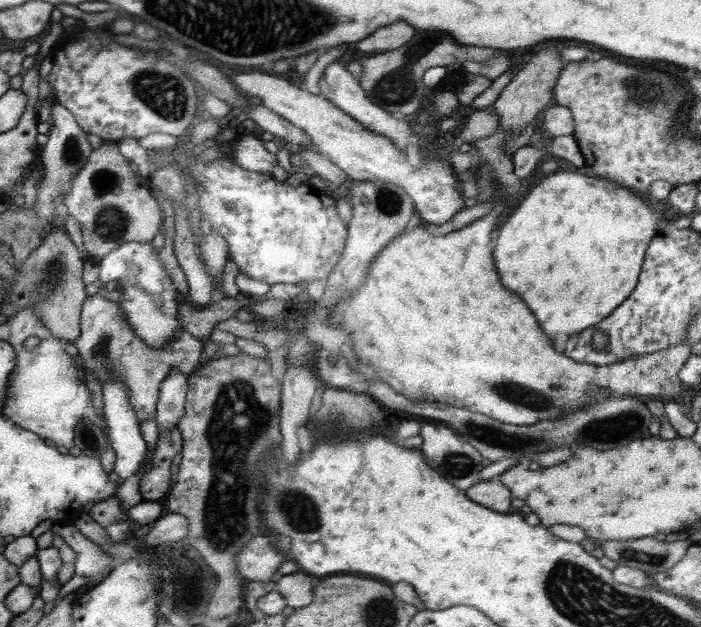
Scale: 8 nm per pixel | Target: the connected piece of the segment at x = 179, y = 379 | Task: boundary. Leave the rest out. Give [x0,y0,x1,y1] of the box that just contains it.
[156,369,188,434]

